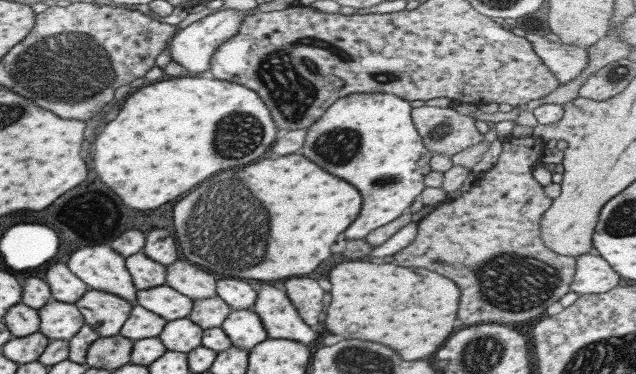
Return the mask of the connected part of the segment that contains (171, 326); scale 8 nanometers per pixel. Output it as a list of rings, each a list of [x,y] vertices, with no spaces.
[[[189,317],[167,321],[159,335],[167,350],[188,353],[201,346],[203,329]]]

